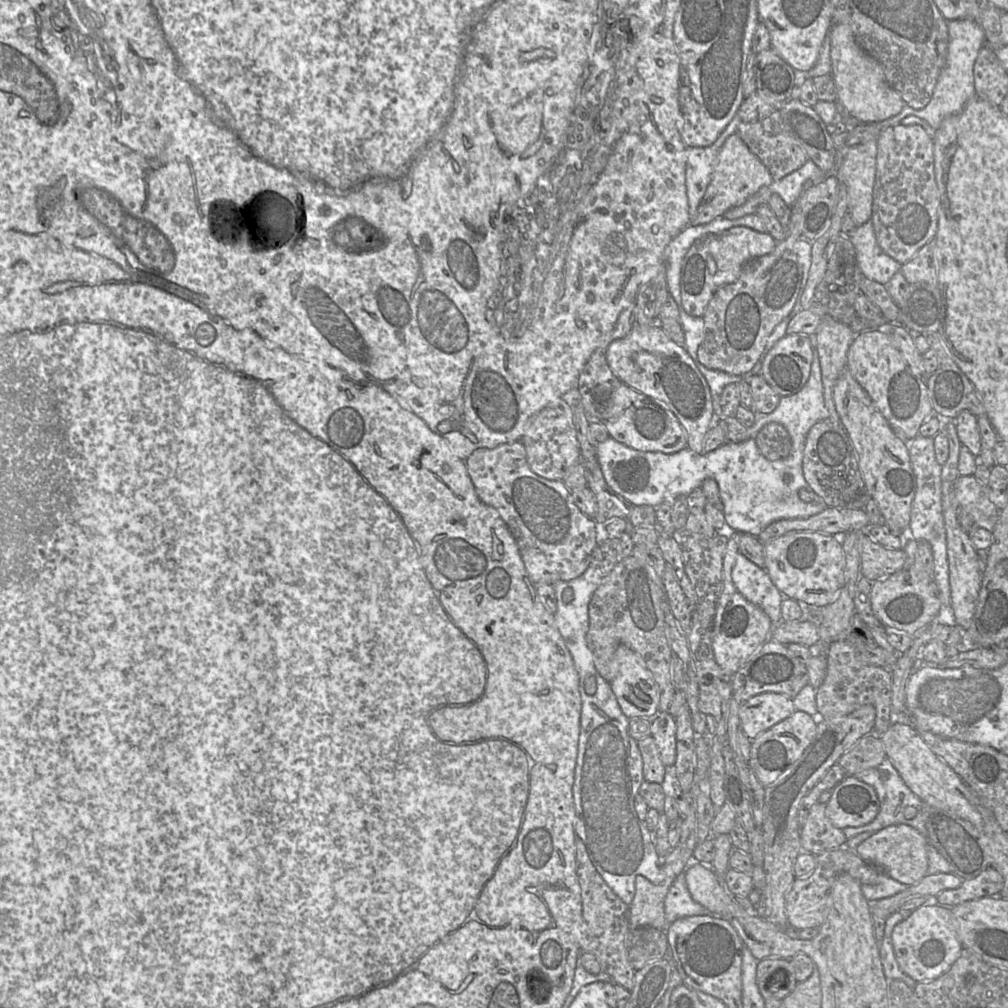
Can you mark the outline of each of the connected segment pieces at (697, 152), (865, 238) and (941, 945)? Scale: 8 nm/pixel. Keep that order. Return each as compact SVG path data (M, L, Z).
M718 137L708 147L686 147L685 179L690 217L697 211L711 181L714 162L724 142L725 137Z
M872 220L858 225L849 239L853 243L857 264L865 278L885 285L900 271L902 264L879 247Z
M923 905L899 922L892 932L895 957L901 970L915 982L932 981L945 973L960 956L962 945L951 918L951 906Z

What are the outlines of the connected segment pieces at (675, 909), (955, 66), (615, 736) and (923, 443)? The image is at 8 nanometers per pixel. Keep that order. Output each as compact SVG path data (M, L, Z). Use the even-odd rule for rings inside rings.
M684 872L673 881L665 898L664 910L668 925L685 917L711 915L708 909L692 898Z
M971 19L948 21L948 51L946 63L941 71L929 103L921 109L914 109L905 104L901 111L891 118L875 122L879 128L888 128L901 124L901 120L914 115L925 120L934 130L950 115L959 112L975 94L973 67L980 49L986 44L984 30Z
M590 565L578 578L555 583L557 610L554 615L579 676L582 702L573 783L576 838L584 843L592 864L606 884L629 905L635 894L638 875L656 885L663 883L662 859L674 848L667 839L671 821L665 815L662 814L659 820L655 846L649 828L635 810L635 798L646 781L638 741L630 736L630 719L622 712L610 683L597 671L586 642L589 603L603 576L606 575L599 566Z
M918 435L906 441L905 445L908 449L910 463L916 478L916 493L911 506L907 537L919 542L926 541L931 545L934 558L933 579L941 602L941 608L935 621L939 624L954 625L956 622L951 605L947 533L942 505L942 465L935 458L934 437Z

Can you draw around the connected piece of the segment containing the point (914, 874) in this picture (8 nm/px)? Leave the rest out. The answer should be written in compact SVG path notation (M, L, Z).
M894 824L874 832L870 837L861 842L854 851L864 861L907 886L918 883L926 876L928 869L926 839L909 825Z

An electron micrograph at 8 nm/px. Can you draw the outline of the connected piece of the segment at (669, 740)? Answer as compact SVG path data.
M659 712L652 718L651 735L658 747L663 763L673 766L677 756L676 717L666 712Z

